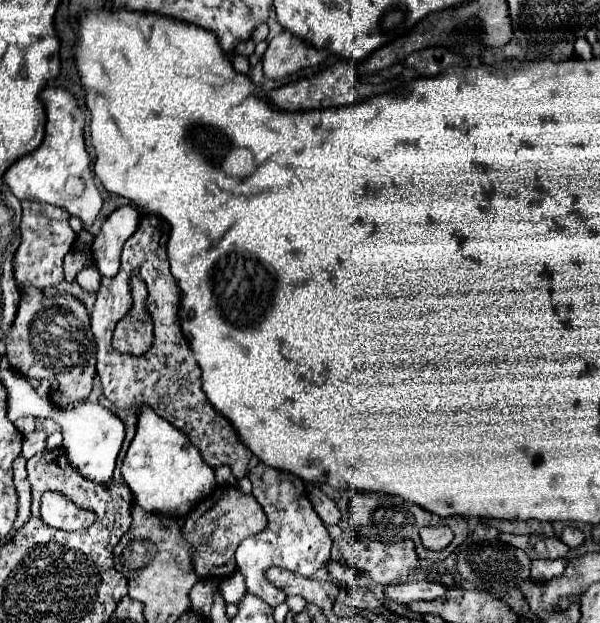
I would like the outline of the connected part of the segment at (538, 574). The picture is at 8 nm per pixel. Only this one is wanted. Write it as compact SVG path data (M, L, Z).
M533 560L531 566L531 580L547 582L555 576L561 576L565 570L567 560Z

